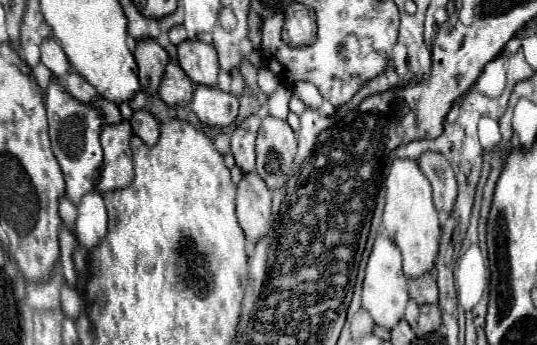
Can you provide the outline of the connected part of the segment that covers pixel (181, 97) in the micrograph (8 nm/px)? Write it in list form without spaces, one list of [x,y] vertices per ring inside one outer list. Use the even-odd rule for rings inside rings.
[[[170,61],[158,89],[160,99],[168,105],[188,105],[192,99],[192,91],[192,81],[188,79],[188,75],[184,75],[184,71],[180,71],[178,61]]]

